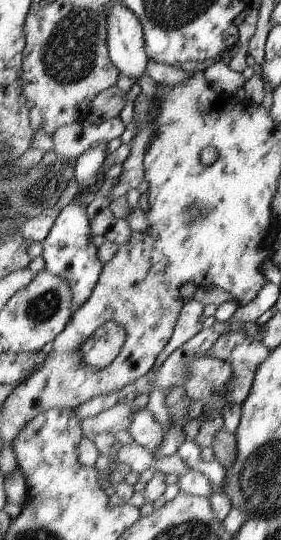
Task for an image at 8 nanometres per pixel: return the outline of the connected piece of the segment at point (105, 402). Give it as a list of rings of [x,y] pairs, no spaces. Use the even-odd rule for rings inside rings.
[[[215,321],[211,328],[202,328],[191,340],[187,340],[187,342],[181,344],[175,352],[171,352],[171,354],[163,360],[163,365],[157,371],[154,371],[154,368],[152,368],[145,376],[141,376],[141,378],[138,378],[135,382],[124,386],[118,392],[111,392],[110,395],[97,396],[90,402],[81,404],[81,406],[75,408],[78,416],[81,419],[93,418],[93,416],[97,416],[101,412],[127,401],[142,401],[154,387],[165,391],[169,386],[175,386],[175,384],[185,384],[185,392],[187,392],[187,396],[192,400],[202,402],[211,400],[211,398],[215,396],[215,393],[217,395],[220,394],[220,391],[224,389],[227,382],[231,379],[232,368],[230,363],[215,358],[207,358],[205,354],[207,354],[207,350],[217,342],[219,336],[232,331],[234,327],[234,325],[227,322]]]

